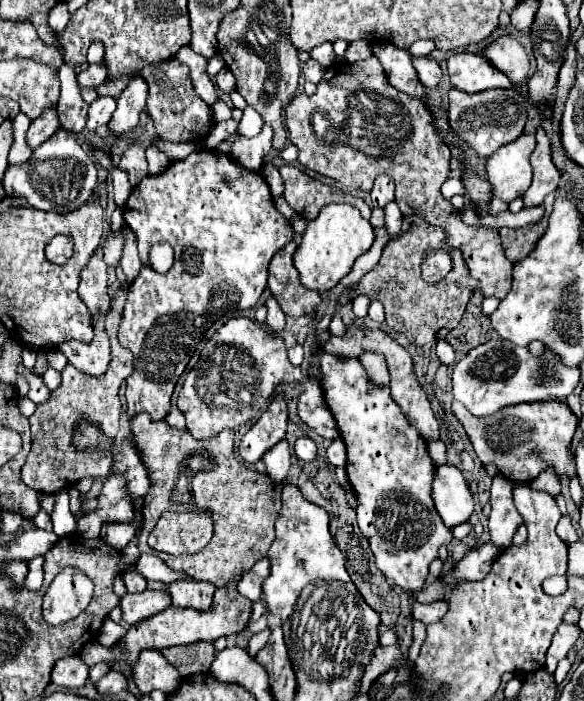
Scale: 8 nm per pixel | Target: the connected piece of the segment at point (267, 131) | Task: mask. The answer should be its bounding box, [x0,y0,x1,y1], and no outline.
[233,125,273,171]

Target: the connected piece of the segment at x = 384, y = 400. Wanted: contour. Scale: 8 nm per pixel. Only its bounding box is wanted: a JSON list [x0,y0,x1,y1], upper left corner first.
[309,353,453,591]

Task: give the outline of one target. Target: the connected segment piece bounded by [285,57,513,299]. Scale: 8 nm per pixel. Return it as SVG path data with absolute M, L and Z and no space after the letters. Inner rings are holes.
M377 57L357 63L337 61L335 65L331 65L311 97L307 97L305 93L295 95L293 101L285 107L285 125L291 143L299 147L299 163L311 171L317 171L321 175L339 181L347 189L371 191L377 175L381 173L389 175L395 183L395 201L401 213L403 215L417 213L427 223L443 227L449 235L449 247L457 247L463 251L469 271L479 281L479 287L485 297L493 295L503 299L509 293L509 287L513 283L513 263L503 255L499 231L465 225L459 217L459 211L455 211L451 201L447 201L441 195L439 189L449 177L451 151L447 143L441 139L439 131L435 129L429 107L421 99L413 99L411 95L405 95L395 87L391 87L389 81L385 79L385 71Z

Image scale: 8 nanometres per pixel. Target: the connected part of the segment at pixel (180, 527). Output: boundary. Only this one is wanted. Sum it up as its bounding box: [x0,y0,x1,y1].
[149,511,215,555]

